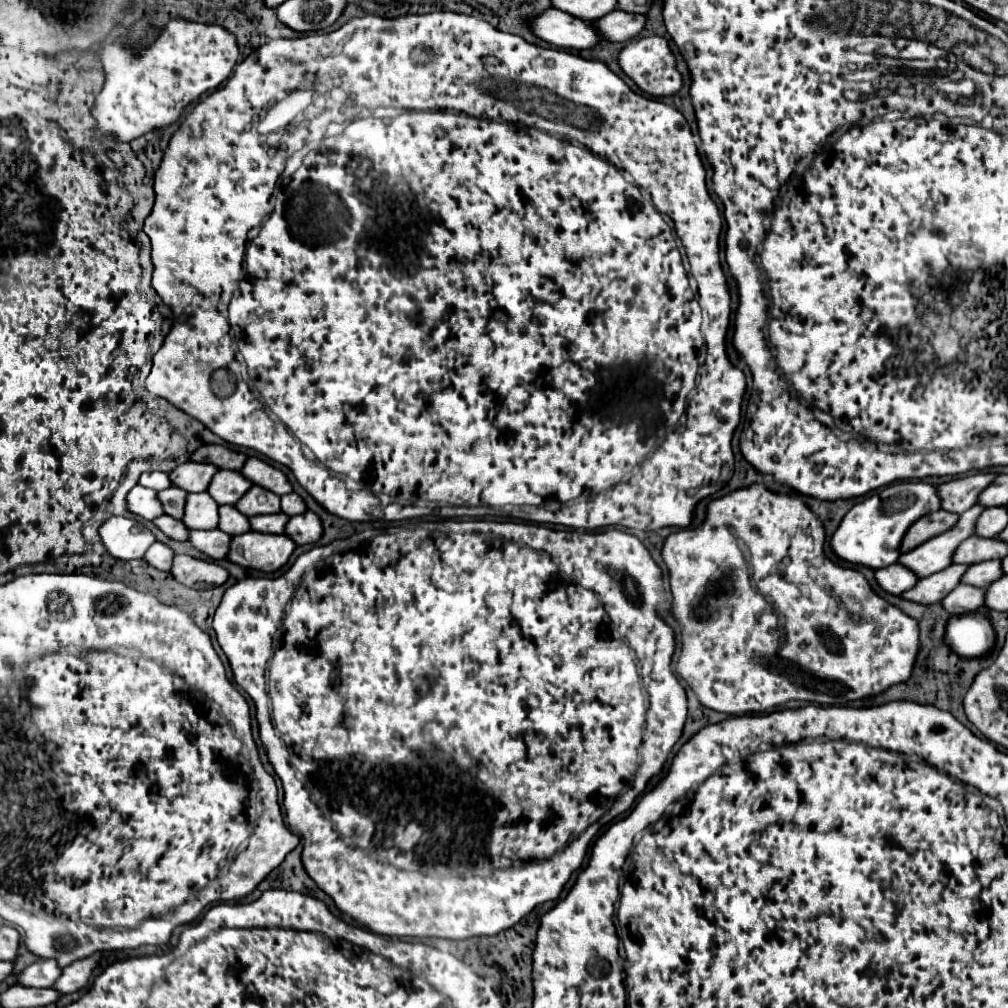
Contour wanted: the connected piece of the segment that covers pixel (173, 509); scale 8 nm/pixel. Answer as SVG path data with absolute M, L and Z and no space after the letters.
M171 486L171 488L163 490L163 492L159 492L157 496L163 502L165 514L177 516L177 518L181 518L185 514L185 498L187 498L187 492L183 488Z

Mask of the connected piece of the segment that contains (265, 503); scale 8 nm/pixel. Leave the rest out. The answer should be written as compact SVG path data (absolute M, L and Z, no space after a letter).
M253 486L235 506L245 516L275 514L275 512L281 512L281 498L263 486Z

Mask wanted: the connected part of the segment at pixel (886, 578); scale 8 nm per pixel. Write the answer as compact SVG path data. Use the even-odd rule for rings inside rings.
M895 562L895 564L887 566L887 568L879 568L875 572L875 578L877 578L879 586L885 592L897 594L897 596L907 592L907 590L911 590L919 580L919 576L915 572L911 572L907 566L899 564L899 562Z

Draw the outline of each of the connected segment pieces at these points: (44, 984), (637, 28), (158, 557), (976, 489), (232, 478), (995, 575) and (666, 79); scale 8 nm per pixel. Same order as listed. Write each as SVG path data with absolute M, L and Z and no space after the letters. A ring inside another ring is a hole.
M37 960L29 968L25 968L19 976L19 984L23 986L35 986L35 988L51 988L57 978L61 976L63 968L57 964L57 960Z
M617 8L615 12L609 12L607 16L599 18L595 22L595 28L605 40L627 42L645 28L645 20L647 20L645 14L631 14Z
M155 542L143 558L145 558L151 566L155 566L155 568L159 568L159 570L169 570L171 564L173 564L173 556L175 556L175 552L173 552L171 546L167 546L167 544L163 544L163 542Z
M977 472L965 478L955 478L951 482L945 482L939 486L939 496L943 502L943 510L961 514L977 504L979 494L995 480L997 474L985 474Z
M219 470L209 486L209 494L217 504L235 504L253 486L239 470Z
M987 560L987 562L973 564L973 566L967 570L967 576L963 576L961 582L973 584L973 586L981 586L981 588L987 588L991 582L999 580L1001 576L1003 576L1001 560Z
M647 36L631 42L619 54L619 64L625 74L649 96L673 96L683 86L683 76L675 68L675 54L663 36Z

